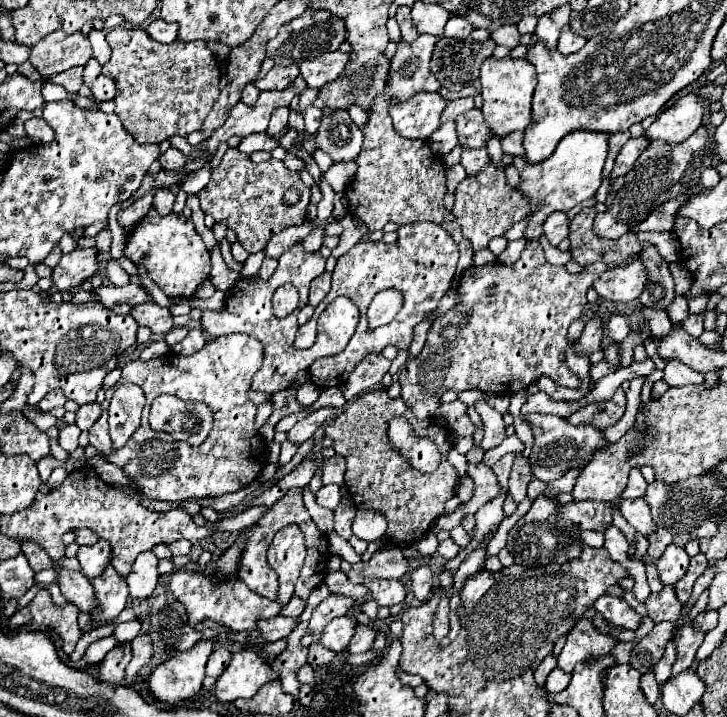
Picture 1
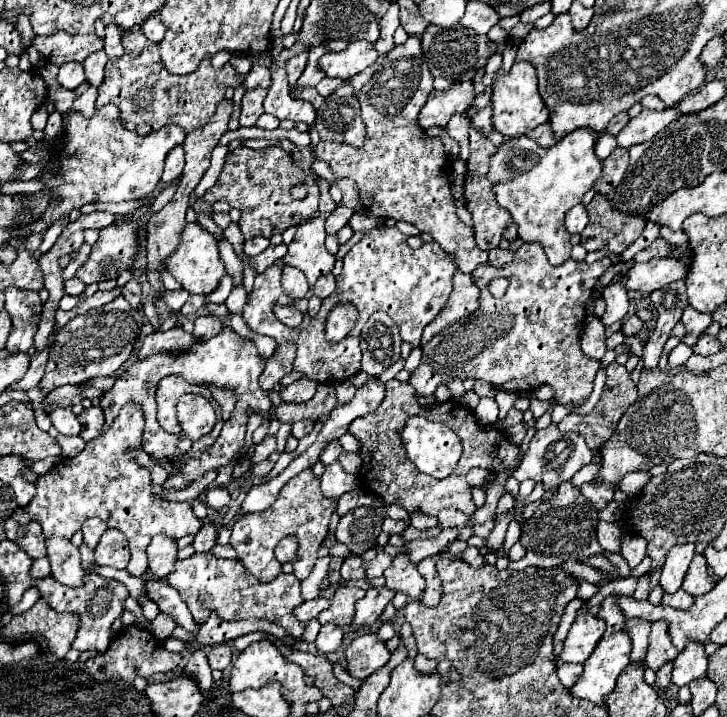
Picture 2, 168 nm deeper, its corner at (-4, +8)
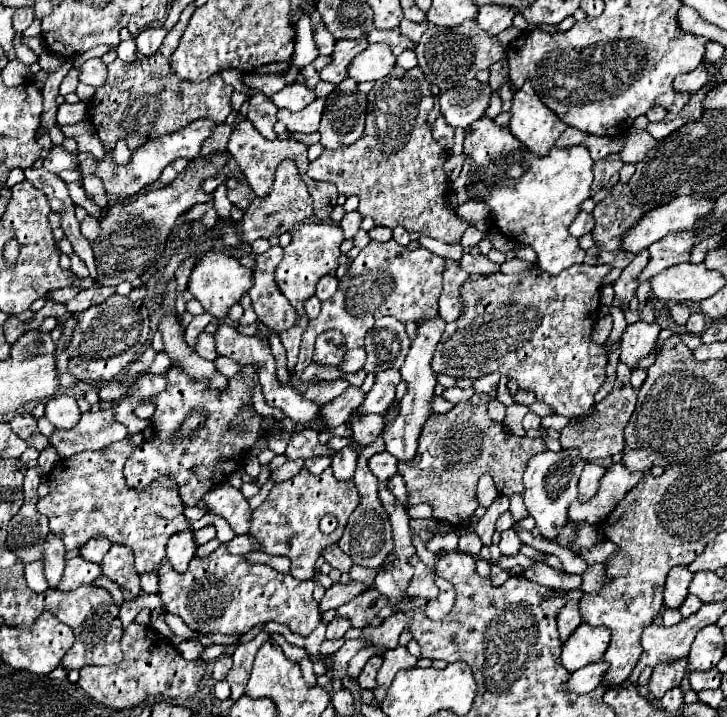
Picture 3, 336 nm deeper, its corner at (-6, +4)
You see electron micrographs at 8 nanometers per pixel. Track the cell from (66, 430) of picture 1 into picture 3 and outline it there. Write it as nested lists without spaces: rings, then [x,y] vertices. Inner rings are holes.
[[[56,396],[46,402],[46,418],[56,428],[72,428],[80,420],[80,408],[74,396]]]

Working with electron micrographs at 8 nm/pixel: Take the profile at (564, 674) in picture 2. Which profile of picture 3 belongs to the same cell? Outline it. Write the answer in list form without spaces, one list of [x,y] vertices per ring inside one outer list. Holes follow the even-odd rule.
[[[604,660],[588,664],[588,666],[572,672],[572,678],[568,680],[568,688],[576,694],[588,694],[602,682],[602,676],[606,674],[606,670],[608,670],[608,662],[604,662]]]

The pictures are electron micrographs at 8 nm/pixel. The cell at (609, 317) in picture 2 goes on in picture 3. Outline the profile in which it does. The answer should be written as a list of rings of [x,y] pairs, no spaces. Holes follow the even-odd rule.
[[[642,250],[642,252],[636,254],[636,258],[634,258],[634,260],[632,260],[624,270],[622,270],[620,278],[614,282],[616,298],[622,298],[626,304],[632,300],[632,296],[636,294],[636,286],[638,286],[636,278],[638,278],[638,274],[646,268],[648,260],[650,260],[648,250]]]

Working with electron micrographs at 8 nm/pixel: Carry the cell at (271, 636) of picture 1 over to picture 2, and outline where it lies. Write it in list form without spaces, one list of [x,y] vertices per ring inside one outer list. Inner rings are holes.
[[[326,598],[308,600],[308,602],[304,602],[304,604],[300,604],[300,606],[294,608],[294,618],[296,618],[298,622],[308,622],[308,620],[316,618],[318,612],[322,612],[322,610],[328,608],[328,606],[330,606],[330,600],[326,600]]]

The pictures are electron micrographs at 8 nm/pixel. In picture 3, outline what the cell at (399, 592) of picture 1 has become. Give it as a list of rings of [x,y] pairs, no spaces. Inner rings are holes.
[[[418,556],[412,558],[414,564],[414,578],[408,586],[408,594],[410,596],[418,596],[418,598],[426,598],[432,600],[438,596],[438,586],[434,584],[436,580],[436,568],[434,566],[426,566],[422,560],[418,560]]]

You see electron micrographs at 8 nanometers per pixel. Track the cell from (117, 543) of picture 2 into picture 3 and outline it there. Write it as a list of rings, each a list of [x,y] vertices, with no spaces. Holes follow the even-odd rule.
[[[114,544],[110,548],[110,552],[104,556],[100,568],[102,568],[104,576],[110,578],[112,582],[116,582],[118,586],[130,590],[134,596],[140,594],[140,576],[134,568],[132,550],[128,550],[126,546]]]

